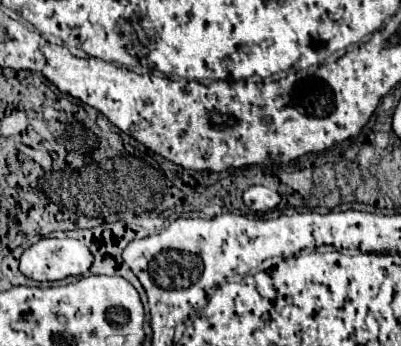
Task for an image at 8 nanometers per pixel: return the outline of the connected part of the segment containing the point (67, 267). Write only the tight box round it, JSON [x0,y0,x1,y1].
[20,237,92,282]

